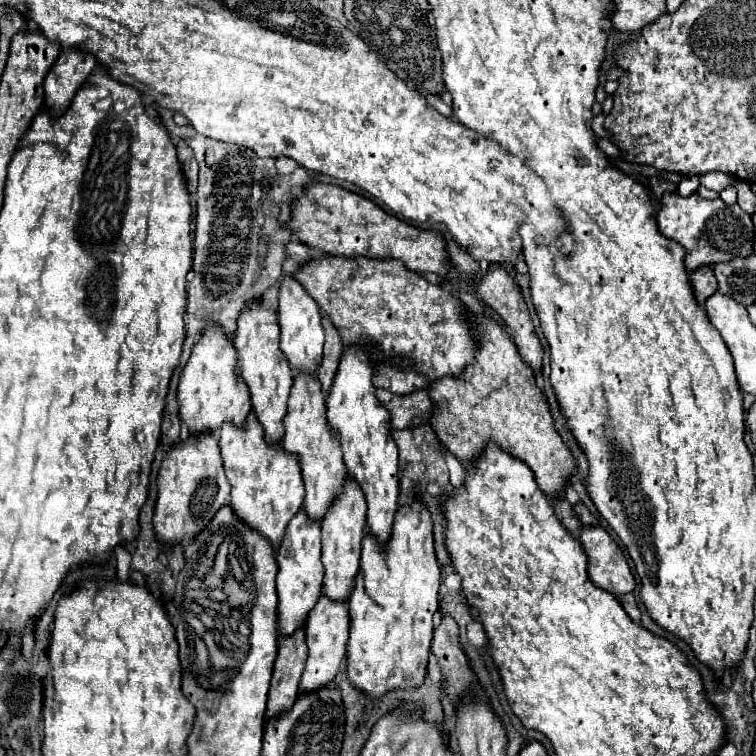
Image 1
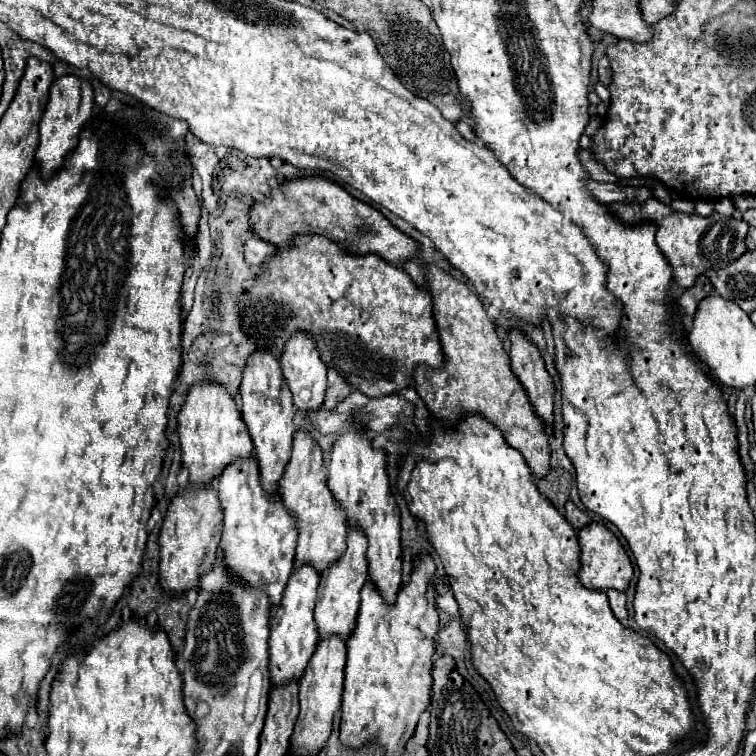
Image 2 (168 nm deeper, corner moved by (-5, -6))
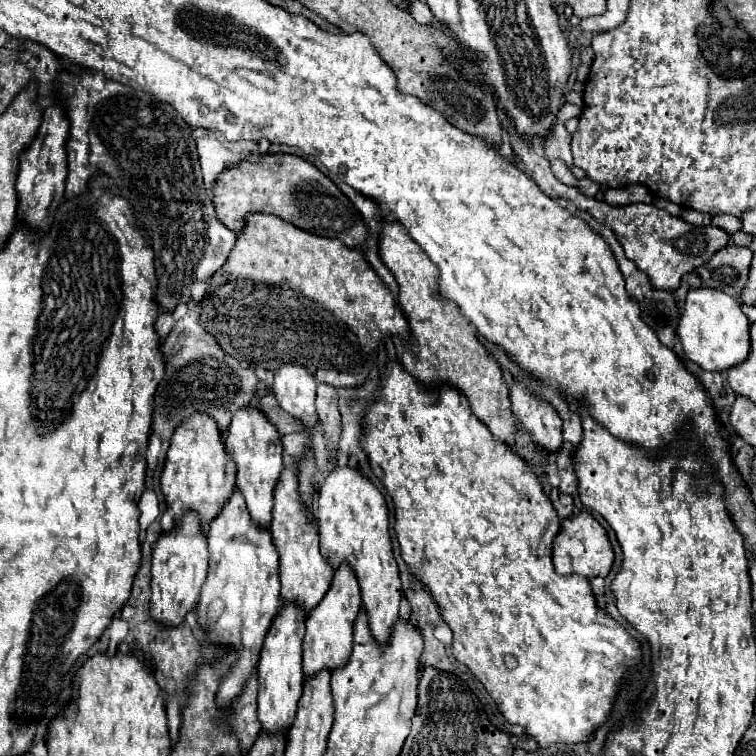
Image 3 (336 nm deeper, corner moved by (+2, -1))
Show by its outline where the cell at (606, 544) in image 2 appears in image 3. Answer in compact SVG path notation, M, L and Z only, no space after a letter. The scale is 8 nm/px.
M581 511L579 515L571 515L561 521L561 529L557 537L553 539L553 565L559 575L571 575L579 573L587 579L593 577L607 577L611 565L613 565L613 549L609 545L605 529L599 525L599 521L593 519L591 513Z

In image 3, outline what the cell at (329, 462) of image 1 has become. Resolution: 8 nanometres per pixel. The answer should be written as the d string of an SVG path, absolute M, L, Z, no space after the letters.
M287 465L281 473L281 479L275 489L275 505L273 505L273 521L271 521L271 539L279 553L279 577L281 577L281 599L285 603L301 605L301 611L309 615L313 607L325 597L327 589L333 581L333 569L327 559L321 555L319 533L313 521L305 515L305 507L301 505L301 497L297 491L297 477L293 473L293 465Z

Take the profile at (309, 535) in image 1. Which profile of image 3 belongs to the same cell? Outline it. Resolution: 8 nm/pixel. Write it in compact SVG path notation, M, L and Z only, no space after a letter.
M285 603L281 613L271 623L267 639L261 649L261 661L257 667L259 677L259 697L257 697L257 717L261 721L261 731L271 735L287 735L297 713L297 701L303 693L303 671L301 671L301 643L305 635L305 615L293 603Z

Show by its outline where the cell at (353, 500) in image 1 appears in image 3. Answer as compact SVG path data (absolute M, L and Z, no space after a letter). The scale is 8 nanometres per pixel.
M341 565L335 571L333 583L331 583L327 595L321 599L321 603L307 617L307 633L303 639L303 675L305 675L305 681L315 677L323 669L335 671L335 669L345 667L345 663L349 661L349 655L351 655L353 625L355 625L359 611L361 611L361 593L359 593L355 573L349 567Z

